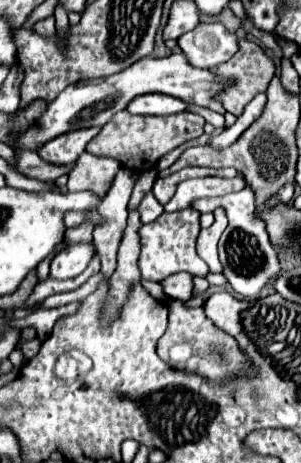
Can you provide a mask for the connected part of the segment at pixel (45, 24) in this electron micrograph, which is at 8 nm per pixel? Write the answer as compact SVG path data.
M54 16L47 17L44 20L37 22L34 30L42 36L52 37L55 34L55 18Z

